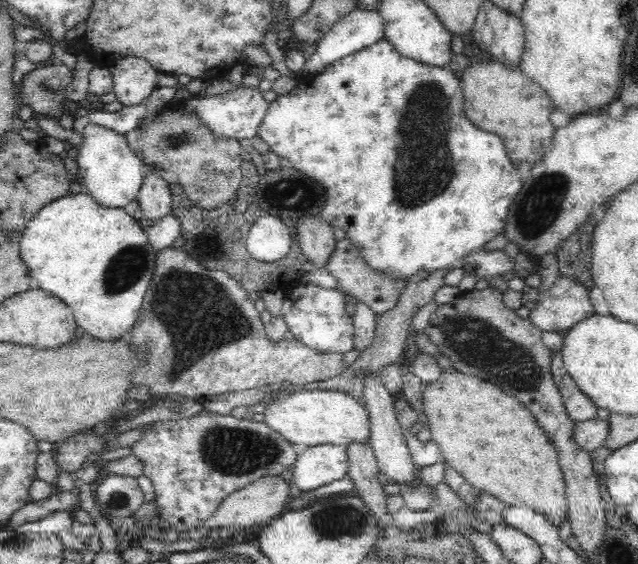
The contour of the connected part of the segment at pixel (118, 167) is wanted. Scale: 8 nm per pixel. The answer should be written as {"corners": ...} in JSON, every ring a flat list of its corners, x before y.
{"corners":[[88,124,83,130,83,140,75,160,78,164,77,178,84,181,83,186,88,190,87,193,92,195,100,206,122,208,137,198,144,178,144,164,135,152,130,150,126,136,104,126]]}

